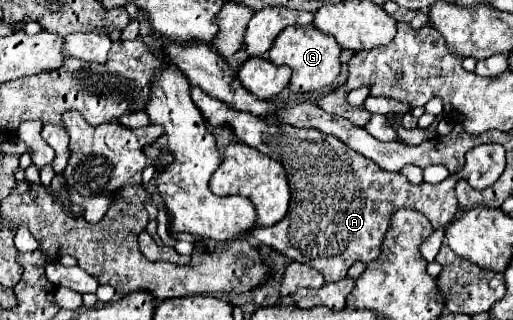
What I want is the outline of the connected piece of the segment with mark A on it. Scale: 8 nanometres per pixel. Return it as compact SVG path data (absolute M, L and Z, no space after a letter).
M192 86L192 100L210 126L232 128L240 142L278 160L286 168L292 192L286 216L270 228L252 230L250 236L296 262L316 268L324 274L326 282L346 278L346 272L354 262L368 264L378 258L384 234L390 226L390 216L398 208L422 212L434 228L444 228L458 212L454 196L458 176L448 176L448 170L442 164L426 166L424 182L414 186L402 174L382 170L372 160L344 146L344 142L320 134L318 130L268 124L254 114L232 110L198 86Z

